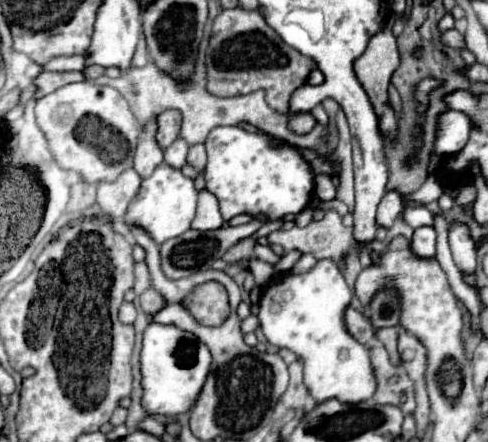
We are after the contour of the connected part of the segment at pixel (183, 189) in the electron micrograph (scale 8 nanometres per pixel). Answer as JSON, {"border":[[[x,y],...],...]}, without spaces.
{"border":[[[162,164],[162,166],[158,166],[158,170],[154,170],[154,174],[150,178],[142,180],[138,196],[130,202],[130,206],[124,214],[126,224],[142,228],[156,244],[162,244],[190,228],[194,212],[196,212],[196,196],[198,196],[198,192],[194,190],[194,180],[190,180],[182,172],[170,170],[170,166]]]}

